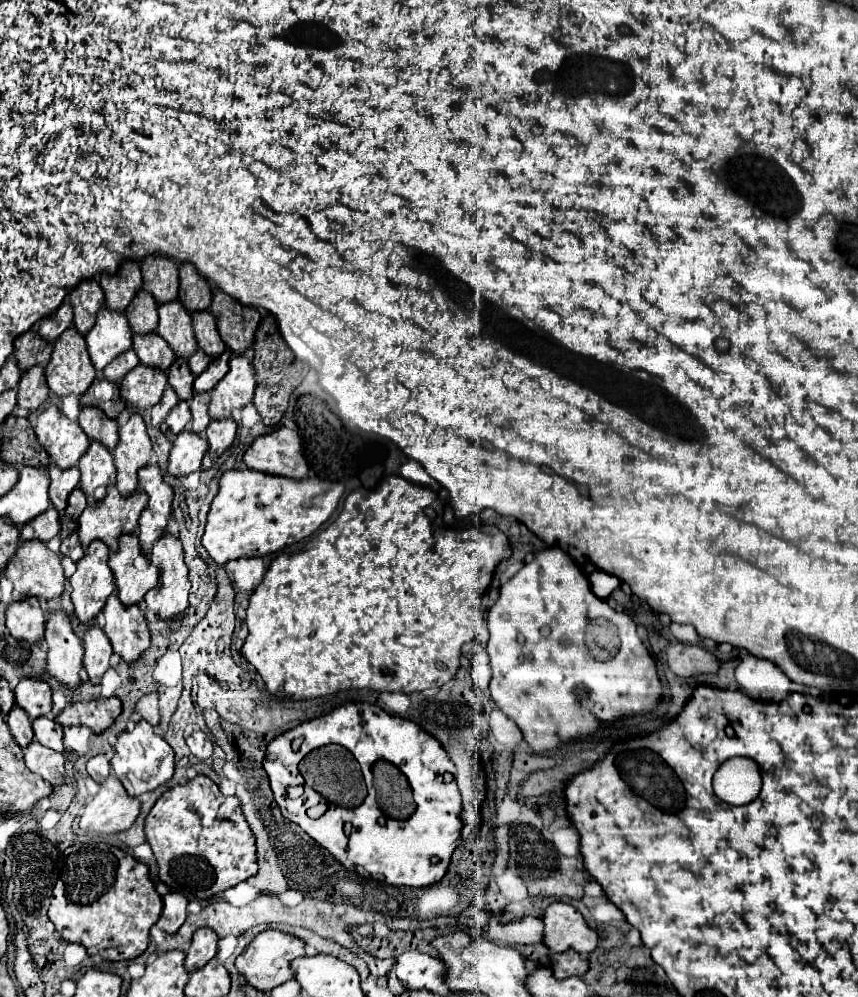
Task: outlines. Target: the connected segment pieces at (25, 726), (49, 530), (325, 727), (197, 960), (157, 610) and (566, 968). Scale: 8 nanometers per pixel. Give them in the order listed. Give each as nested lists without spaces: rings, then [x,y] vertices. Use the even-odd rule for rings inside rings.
[[[13,707],[13,711],[7,715],[7,723],[9,723],[9,729],[11,729],[15,741],[17,741],[21,747],[27,747],[27,743],[33,741],[31,721],[29,721],[27,713],[25,713],[21,707]]]
[[[49,507],[43,515],[39,515],[39,519],[35,519],[35,523],[27,523],[27,527],[23,527],[19,539],[21,539],[21,543],[31,541],[31,539],[47,543],[49,539],[53,539],[59,533],[59,529],[61,529],[59,513],[53,507]]]
[[[347,703],[327,715],[305,721],[295,729],[281,733],[271,741],[271,747],[275,747],[275,751],[283,751],[283,759],[299,763],[311,751],[311,747],[321,747],[323,743],[339,743],[347,747],[353,755],[357,755],[357,761],[363,769],[377,761],[371,767],[373,787],[377,791],[379,807],[389,817],[381,817],[375,805],[367,805],[363,801],[353,809],[335,807],[329,803],[329,809],[319,819],[309,819],[305,813],[307,803],[325,803],[321,795],[319,799],[287,799],[281,811],[283,817],[297,823],[313,841],[325,847],[341,865],[349,869],[361,865],[369,875],[381,879],[387,885],[427,887],[437,883],[447,871],[449,857],[461,833],[461,821],[457,817],[461,811],[461,795],[453,779],[455,765],[447,757],[441,743],[425,733],[417,723],[389,715],[377,705]],[[295,739],[301,739],[297,751],[293,751]]]
[[[207,927],[197,929],[193,935],[193,943],[187,951],[185,969],[189,973],[195,973],[197,969],[205,967],[217,955],[217,941],[219,941],[219,937],[213,929],[207,929]]]
[[[163,535],[149,555],[151,563],[159,569],[159,585],[145,595],[145,603],[159,619],[177,617],[187,609],[189,579],[183,561],[183,549],[175,535]]]
[[[565,951],[565,953],[557,953],[557,955],[551,955],[551,969],[553,969],[553,975],[563,979],[563,977],[581,977],[587,973],[589,969],[589,963],[587,959],[577,953],[577,951]]]

